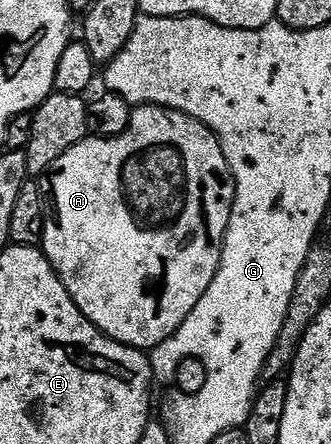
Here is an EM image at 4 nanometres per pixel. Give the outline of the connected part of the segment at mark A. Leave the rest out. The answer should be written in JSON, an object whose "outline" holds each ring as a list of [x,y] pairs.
{"outline":[[[137,106],[132,109],[129,128],[116,138],[81,139],[65,156],[61,156],[45,175],[45,213],[43,215],[43,240],[41,249],[49,264],[57,272],[61,284],[69,292],[73,304],[81,308],[81,312],[99,331],[113,340],[126,346],[132,346],[144,352],[150,352],[169,340],[185,324],[185,316],[197,308],[197,300],[205,296],[209,284],[213,284],[213,276],[217,276],[217,268],[221,264],[221,252],[225,232],[229,228],[229,216],[235,203],[235,178],[231,174],[229,164],[225,160],[223,145],[219,137],[205,124],[193,120],[176,110],[164,106]]]}

